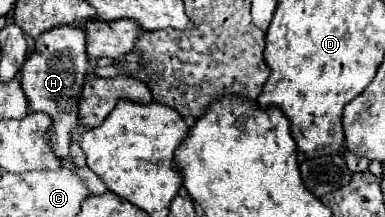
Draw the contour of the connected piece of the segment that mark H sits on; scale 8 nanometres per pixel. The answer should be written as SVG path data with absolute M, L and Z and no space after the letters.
M54 27L36 39L36 51L26 59L20 69L20 85L26 93L28 105L32 111L42 111L50 115L50 147L60 161L64 161L72 171L74 161L70 155L70 137L72 129L80 125L80 91L84 87L88 71L88 55L86 55L86 33L76 27Z

